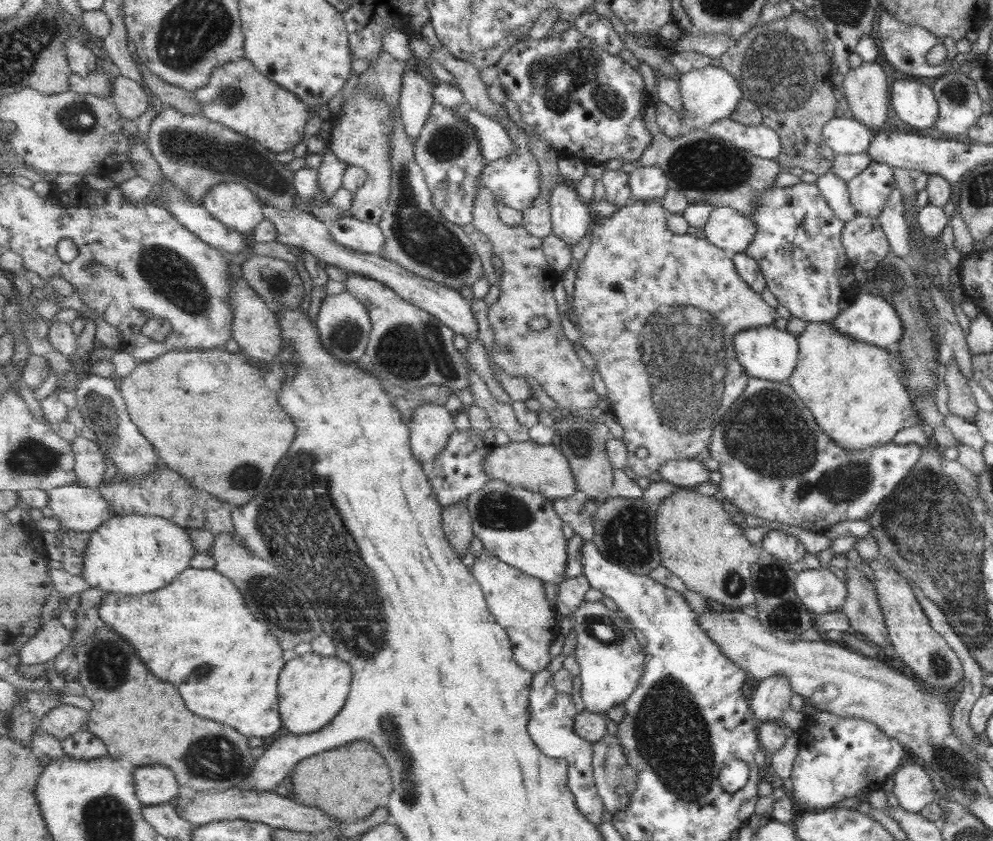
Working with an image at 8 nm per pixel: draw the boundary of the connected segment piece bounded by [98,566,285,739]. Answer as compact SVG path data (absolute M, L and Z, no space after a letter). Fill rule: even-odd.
M192 566L184 570L177 580L173 580L166 588L144 593L141 595L123 595L122 593L107 593L100 604L99 615L103 622L109 626L113 626L117 632L124 636L125 640L131 642L131 645L137 648L137 652L141 652L141 660L149 666L149 670L159 676L161 680L169 680L171 684L177 684L177 688L181 688L181 696L185 696L185 702L189 704L191 712L197 712L199 716L211 718L211 720L221 720L223 724L233 724L233 728L237 728L239 732L245 736L253 738L253 736L267 739L277 730L284 727L284 718L281 717L280 710L280 691L277 688L279 682L279 674L285 666L285 658L283 658L283 650L279 646L279 640L275 634L269 632L267 624L259 622L253 618L253 614L249 612L249 608L245 606L245 596L239 592L239 588L233 584L233 581L215 569L193 568Z

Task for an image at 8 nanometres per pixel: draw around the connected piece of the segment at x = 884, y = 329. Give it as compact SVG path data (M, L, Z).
M861 291L845 309L841 309L828 324L834 326L837 332L849 338L860 340L865 344L874 344L879 348L887 348L897 344L901 336L902 326L893 307L879 296Z

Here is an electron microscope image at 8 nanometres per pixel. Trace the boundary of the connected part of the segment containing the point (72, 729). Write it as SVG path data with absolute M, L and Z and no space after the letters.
M61 705L49 711L41 722L43 731L64 739L81 731L81 726L87 724L89 711L82 710L77 706Z

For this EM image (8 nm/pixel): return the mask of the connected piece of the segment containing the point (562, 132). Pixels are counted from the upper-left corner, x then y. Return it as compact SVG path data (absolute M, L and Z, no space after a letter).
M574 25L567 32L552 33L544 39L531 39L527 37L525 40L517 43L511 50L508 50L500 62L496 64L496 68L498 70L498 83L505 89L508 99L514 101L519 106L522 122L531 127L539 137L545 139L561 156L578 156L585 159L591 165L604 164L609 160L613 160L613 158L622 158L624 164L638 164L644 153L653 145L653 136L651 136L649 130L645 129L643 124L645 108L649 107L651 102L649 93L645 89L645 80L643 80L641 72L639 72L639 69L630 67L618 54L611 54L609 50L595 44L592 38L584 36L584 33Z

